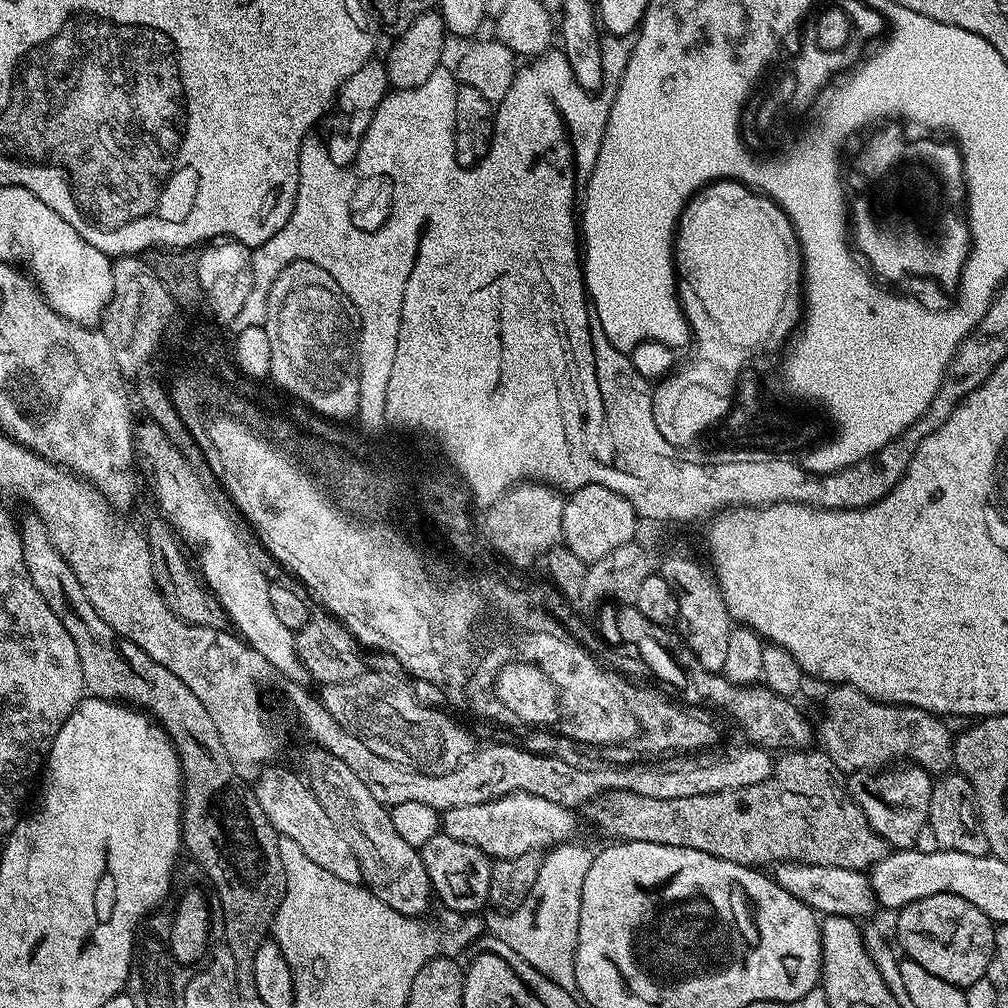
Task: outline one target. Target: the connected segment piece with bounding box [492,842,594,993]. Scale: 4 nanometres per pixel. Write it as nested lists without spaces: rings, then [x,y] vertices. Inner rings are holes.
[[[576,843],[555,845],[541,859],[538,878],[528,897],[507,914],[496,914],[492,920],[493,934],[520,962],[534,966],[538,974],[546,974],[550,982],[558,982],[562,990],[571,993],[576,992],[576,947],[582,886],[586,886],[586,873],[590,871],[594,855],[593,849]]]

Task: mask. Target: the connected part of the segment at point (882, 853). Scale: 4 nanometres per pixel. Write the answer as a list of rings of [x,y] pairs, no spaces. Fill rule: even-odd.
[[[788,750],[774,764],[774,774],[745,788],[723,788],[720,792],[690,794],[684,798],[646,798],[630,790],[610,790],[589,800],[588,820],[600,832],[617,841],[658,842],[662,846],[682,846],[702,850],[723,860],[749,866],[775,866],[781,862],[871,869],[890,854],[890,845],[866,822],[866,814],[848,792],[845,773],[823,750]]]

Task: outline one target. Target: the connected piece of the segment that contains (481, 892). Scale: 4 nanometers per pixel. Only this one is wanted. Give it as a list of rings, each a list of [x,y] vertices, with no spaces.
[[[440,830],[418,851],[426,866],[435,899],[441,900],[452,914],[476,914],[480,912],[480,907],[488,904],[490,874],[494,861],[481,848],[470,846],[470,842],[458,842],[458,838],[450,838]]]

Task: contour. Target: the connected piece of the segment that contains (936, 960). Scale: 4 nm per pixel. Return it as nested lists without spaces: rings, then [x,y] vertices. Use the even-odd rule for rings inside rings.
[[[930,894],[926,898],[918,898],[910,902],[906,907],[899,909],[896,916],[896,940],[900,943],[899,951],[905,957],[918,966],[923,966],[925,970],[930,970],[930,974],[935,974],[942,978],[942,982],[950,982],[959,988],[968,989],[970,985],[979,980],[985,979],[989,975],[988,967],[993,967],[996,954],[996,928],[994,921],[974,902],[966,902],[966,898],[955,896],[954,894]]]

